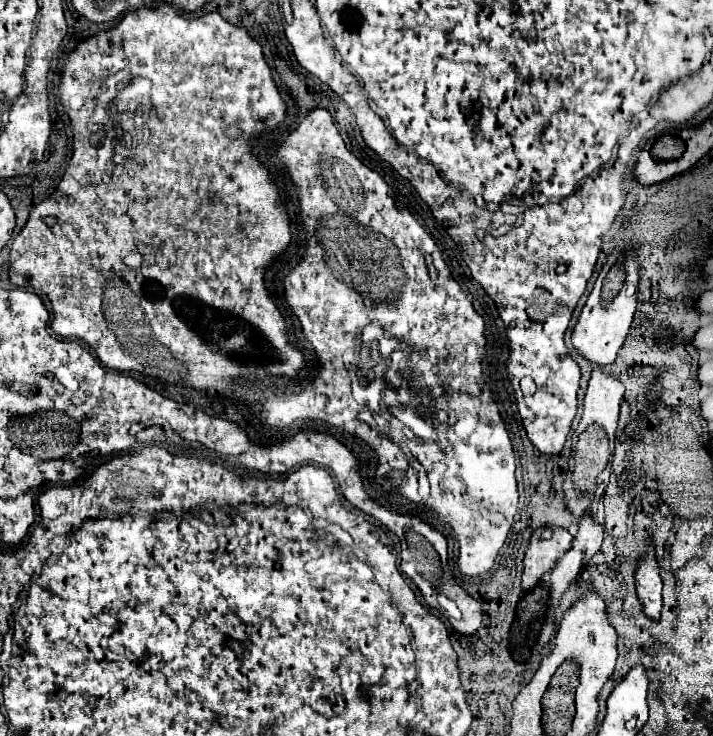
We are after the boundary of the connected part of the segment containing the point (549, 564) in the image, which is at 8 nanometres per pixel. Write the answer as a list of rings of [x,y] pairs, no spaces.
[[[536,528],[524,556],[522,588],[530,590],[550,568],[554,568],[556,560],[570,548],[570,544],[572,534],[566,528]]]

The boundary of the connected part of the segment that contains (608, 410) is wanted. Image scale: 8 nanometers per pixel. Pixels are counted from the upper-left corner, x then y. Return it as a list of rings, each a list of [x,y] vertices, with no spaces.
[[[596,364],[588,382],[584,412],[576,432],[580,434],[588,424],[600,424],[608,434],[616,434],[624,390],[624,384],[618,382],[616,376],[604,374],[602,366]]]

